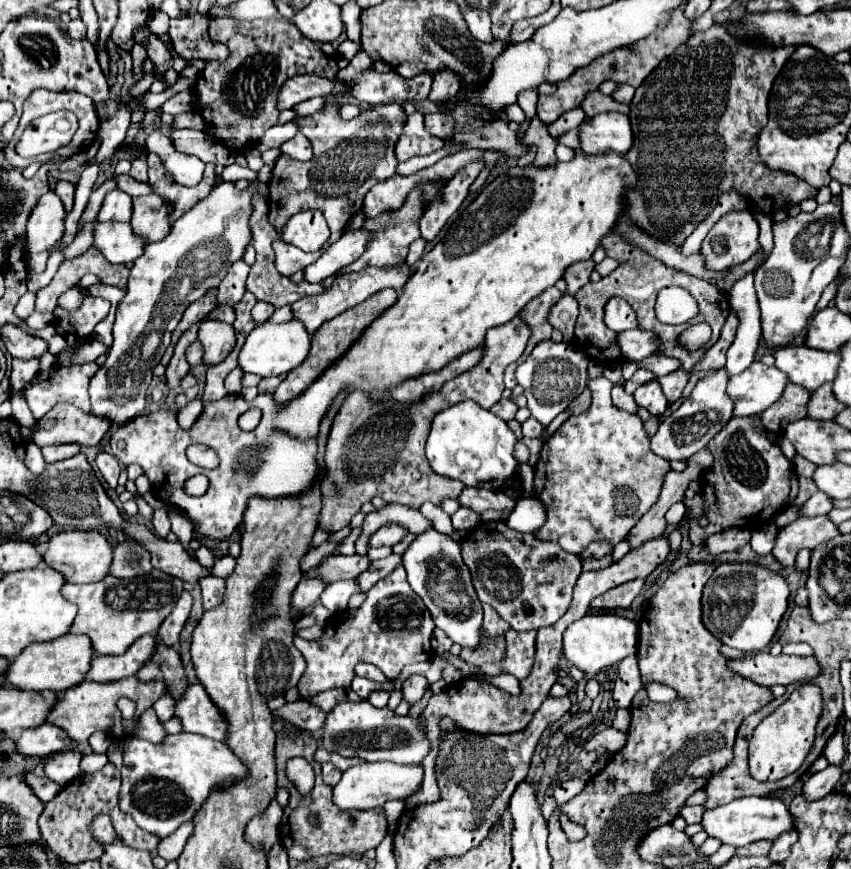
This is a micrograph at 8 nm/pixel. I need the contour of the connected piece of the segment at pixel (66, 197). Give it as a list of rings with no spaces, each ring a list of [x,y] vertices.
[[[58,181],[54,187],[54,193],[64,201],[66,213],[72,211],[72,201],[74,201],[74,185],[68,181]]]

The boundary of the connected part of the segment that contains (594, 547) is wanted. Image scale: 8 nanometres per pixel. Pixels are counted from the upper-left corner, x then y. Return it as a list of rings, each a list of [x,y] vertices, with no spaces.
[[[594,541],[590,547],[586,547],[586,553],[582,553],[582,559],[586,559],[586,557],[602,559],[602,557],[610,555],[612,549],[614,549],[614,547],[610,545],[610,541]]]

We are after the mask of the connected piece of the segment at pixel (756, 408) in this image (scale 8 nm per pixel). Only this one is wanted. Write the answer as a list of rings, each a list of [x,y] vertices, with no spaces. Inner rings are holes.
[[[754,361],[750,369],[730,377],[728,393],[734,397],[734,415],[752,417],[760,415],[772,403],[776,403],[790,379],[776,367],[768,367],[762,361]]]

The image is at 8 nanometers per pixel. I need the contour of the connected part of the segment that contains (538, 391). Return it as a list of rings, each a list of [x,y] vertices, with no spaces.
[[[542,341],[534,347],[530,357],[518,365],[516,379],[524,387],[524,395],[528,399],[528,409],[532,417],[536,417],[540,423],[548,425],[558,413],[562,413],[574,397],[578,397],[586,387],[586,373],[588,361],[586,355],[576,349],[570,343],[554,343],[554,341]]]

